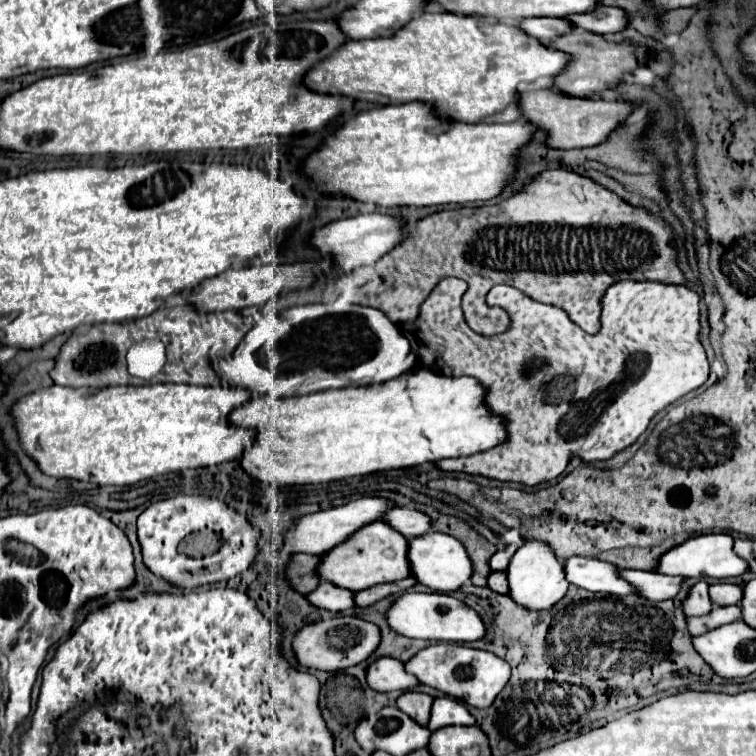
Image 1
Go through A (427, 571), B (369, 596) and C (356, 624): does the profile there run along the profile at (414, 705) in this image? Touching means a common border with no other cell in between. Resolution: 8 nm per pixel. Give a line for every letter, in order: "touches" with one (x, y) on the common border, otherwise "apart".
A: apart
B: apart
C: apart

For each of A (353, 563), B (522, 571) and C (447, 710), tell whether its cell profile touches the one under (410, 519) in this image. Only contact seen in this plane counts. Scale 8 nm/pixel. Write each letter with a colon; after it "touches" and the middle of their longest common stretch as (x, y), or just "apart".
A: touches (395, 529)
B: apart
C: apart

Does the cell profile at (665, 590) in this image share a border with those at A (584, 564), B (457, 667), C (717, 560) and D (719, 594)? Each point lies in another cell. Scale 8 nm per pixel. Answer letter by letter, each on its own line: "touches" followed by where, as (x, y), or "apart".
A: touches (627, 581)
B: apart
C: touches (667, 574)
D: apart

